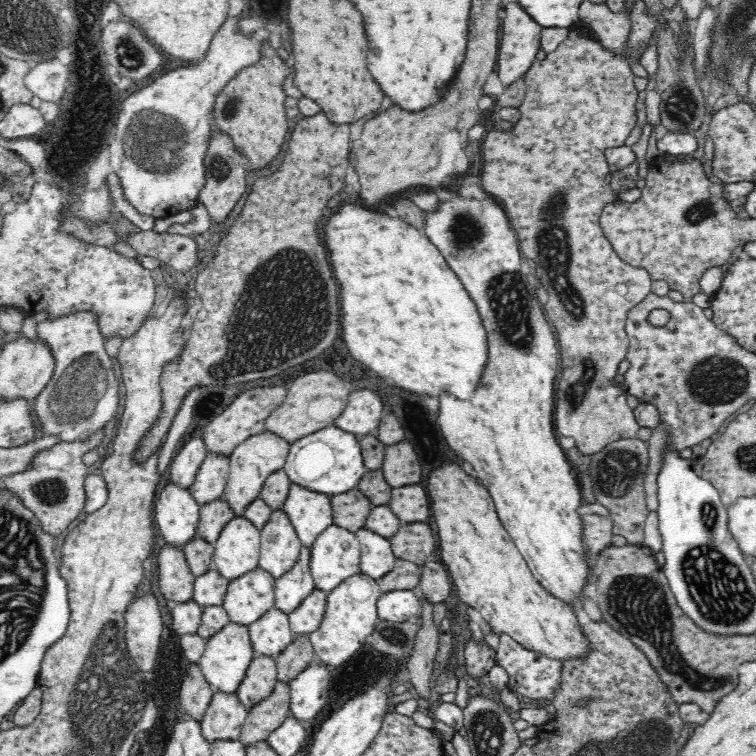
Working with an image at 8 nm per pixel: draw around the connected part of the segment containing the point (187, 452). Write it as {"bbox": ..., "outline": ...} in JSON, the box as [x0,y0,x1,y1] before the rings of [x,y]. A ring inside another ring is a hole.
{"bbox":[168,437,207,491],"outline":[[[192,437],[189,442],[184,444],[182,450],[176,454],[170,464],[168,482],[188,491],[207,456],[206,445],[204,445],[202,437]]]}

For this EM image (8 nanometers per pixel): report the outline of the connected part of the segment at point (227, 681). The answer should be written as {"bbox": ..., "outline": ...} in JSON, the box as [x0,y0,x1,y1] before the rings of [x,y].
{"bbox":[199,622,254,694],"outline":[[[228,622],[224,628],[220,629],[220,632],[216,632],[214,636],[210,636],[204,654],[200,658],[199,668],[206,682],[215,693],[235,694],[238,688],[240,688],[241,682],[246,677],[254,656],[248,629],[237,626],[233,622]]]}

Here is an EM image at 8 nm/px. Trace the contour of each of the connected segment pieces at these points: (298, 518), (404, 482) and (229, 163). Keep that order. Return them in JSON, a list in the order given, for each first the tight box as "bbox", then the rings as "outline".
[{"bbox":[284,484,333,548],"outline":[[[292,484],[286,498],[284,514],[304,548],[312,548],[314,540],[333,526],[333,510],[328,496],[303,490]]]},{"bbox":[381,440,422,489],"outline":[[[402,440],[386,447],[381,468],[383,479],[393,489],[418,484],[422,472],[416,472],[416,464],[416,452],[410,442]]]},{"bbox":[199,129,246,224],"outline":[[[216,129],[216,134],[212,136],[208,144],[208,152],[205,156],[206,184],[201,191],[199,202],[206,207],[207,214],[210,215],[214,224],[224,224],[230,214],[234,212],[234,206],[240,202],[240,198],[246,192],[246,175],[243,155],[240,155],[231,139],[226,134],[221,134]]]}]

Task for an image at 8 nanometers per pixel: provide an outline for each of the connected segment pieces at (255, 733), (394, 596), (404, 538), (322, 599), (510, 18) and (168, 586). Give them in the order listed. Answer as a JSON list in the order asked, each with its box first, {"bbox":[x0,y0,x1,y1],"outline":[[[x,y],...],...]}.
[{"bbox":[238,681,290,748],"outline":[[[276,681],[274,692],[249,710],[238,738],[242,746],[248,748],[256,742],[267,741],[270,734],[286,722],[286,718],[290,716],[289,694],[289,685]]]},{"bbox":[377,590,422,622],"outline":[[[401,590],[382,593],[377,602],[377,616],[384,622],[418,620],[422,613],[420,598],[415,591]]]},{"bbox":[389,523,436,567],"outline":[[[424,523],[402,525],[389,541],[397,558],[419,567],[434,559],[436,538],[434,538],[432,530]]]},{"bbox":[289,588,327,636],"outline":[[[315,588],[314,592],[298,606],[289,616],[289,627],[294,636],[300,634],[309,635],[318,630],[327,607],[327,595]]]},{"bbox":[498,2,543,86],"outline":[[[517,2],[503,10],[502,43],[498,50],[498,75],[504,86],[526,74],[541,49],[543,26]]]},{"bbox":[157,544,195,604],"outline":[[[165,544],[162,546],[157,558],[159,570],[158,586],[169,604],[186,604],[186,602],[193,600],[195,576],[190,572],[183,551],[173,550],[173,548]]]}]

